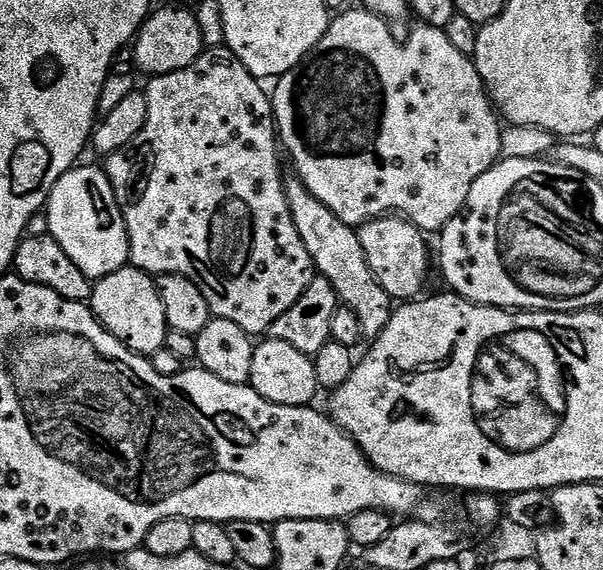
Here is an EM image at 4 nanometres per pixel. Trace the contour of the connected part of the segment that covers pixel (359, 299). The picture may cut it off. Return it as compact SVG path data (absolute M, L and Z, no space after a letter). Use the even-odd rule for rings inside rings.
M293 177L286 182L287 205L291 209L291 217L295 221L295 229L299 229L299 237L303 245L307 245L307 253L311 253L316 274L322 279L331 281L338 300L355 317L359 317L359 329L366 340L372 341L387 329L387 321L391 321L395 310L394 300L373 279L371 265L367 265L367 253L363 253L363 245L359 245L356 230L348 227L323 201L319 201L301 184L301 180Z

